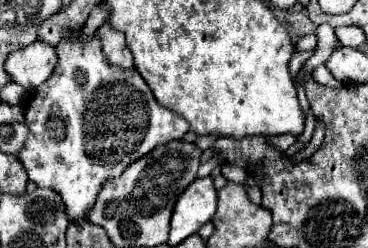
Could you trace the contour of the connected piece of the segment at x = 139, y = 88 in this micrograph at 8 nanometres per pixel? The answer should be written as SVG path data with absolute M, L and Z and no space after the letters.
M78 33L68 35L68 39L58 43L58 65L50 79L46 79L30 95L26 105L26 125L32 135L26 141L24 151L18 153L18 159L26 167L30 181L34 181L38 187L50 187L62 195L66 213L72 223L86 217L86 211L96 201L96 195L106 177L120 175L130 163L150 153L156 145L182 139L190 131L184 117L156 101L150 87L136 69L124 71L110 65L102 55L100 41L90 37L86 43L80 43Z

